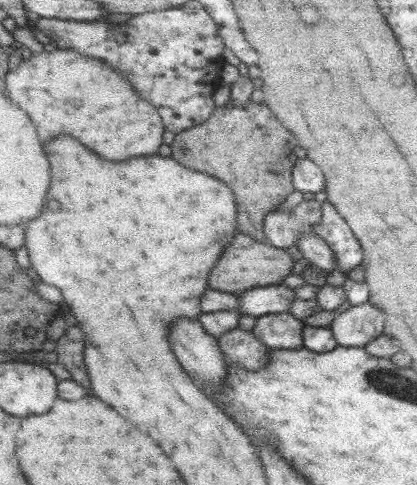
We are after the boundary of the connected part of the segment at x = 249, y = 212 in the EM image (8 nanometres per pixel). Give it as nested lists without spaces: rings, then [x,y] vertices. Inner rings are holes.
[[[251,101],[239,108],[215,107],[205,124],[201,123],[175,133],[174,139],[168,144],[170,156],[173,160],[177,160],[178,164],[199,173],[209,172],[209,162],[199,162],[199,152],[197,152],[199,138],[205,138],[205,144],[217,150],[209,156],[213,158],[217,168],[231,166],[229,168],[231,176],[221,180],[231,188],[235,196],[237,232],[243,232],[257,242],[268,244],[267,237],[262,231],[264,218],[283,203],[287,194],[294,190],[291,182],[294,166],[291,152],[292,148],[297,146],[295,138],[291,138],[289,131],[275,120],[275,116],[271,116],[271,110],[267,106],[254,104]],[[183,144],[187,144],[187,148],[183,148]],[[183,152],[189,152],[189,154],[183,154]]]

